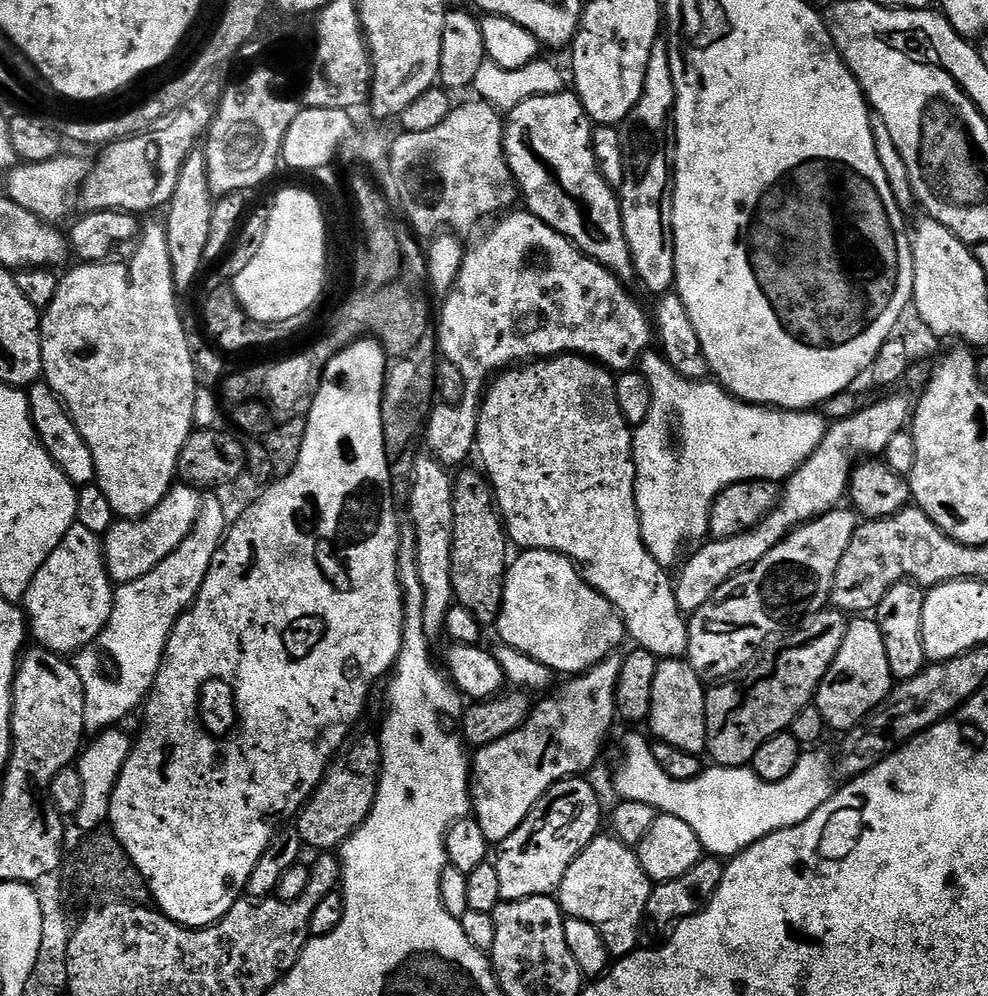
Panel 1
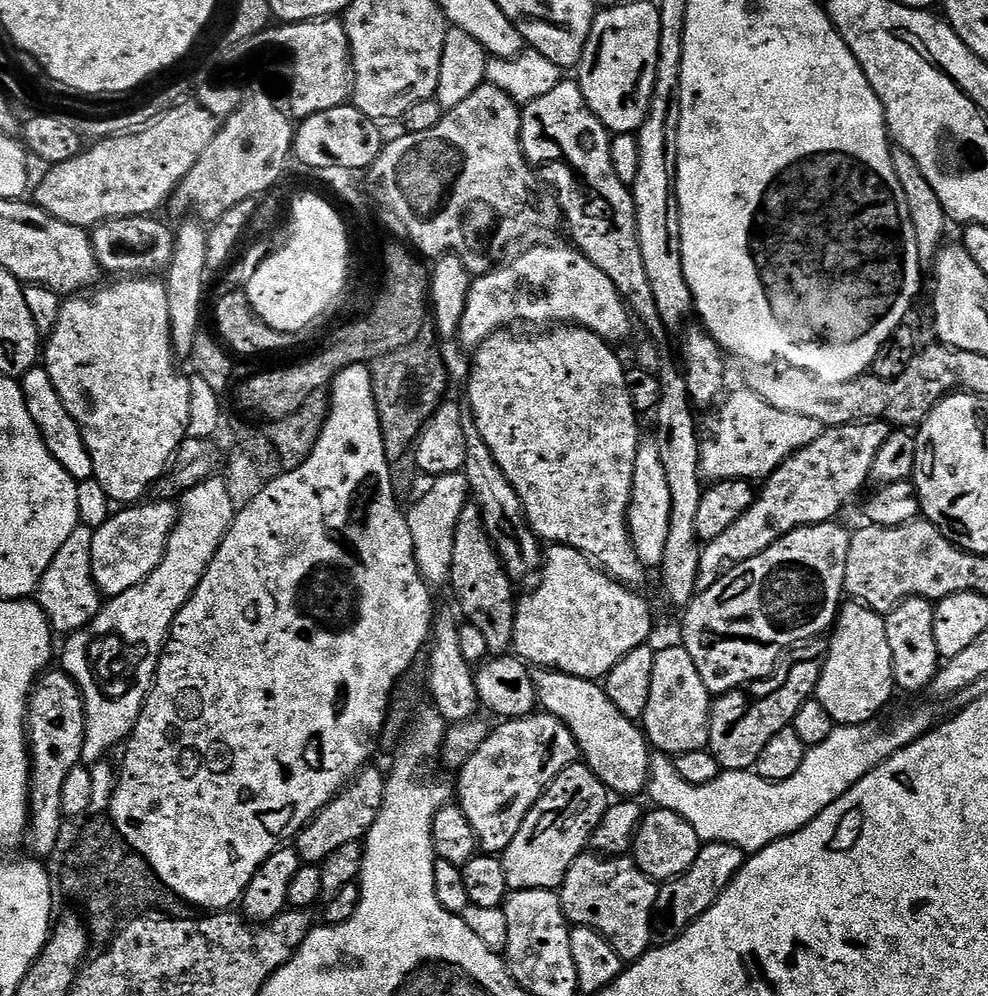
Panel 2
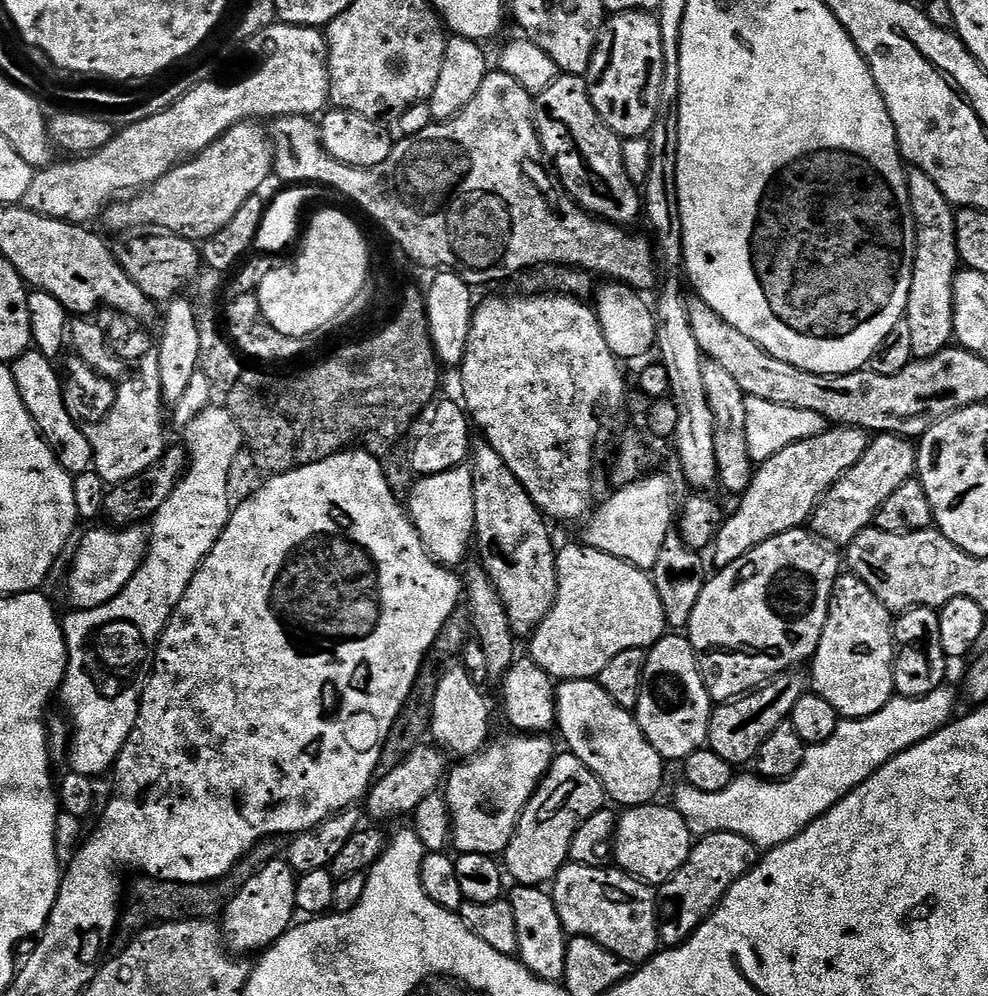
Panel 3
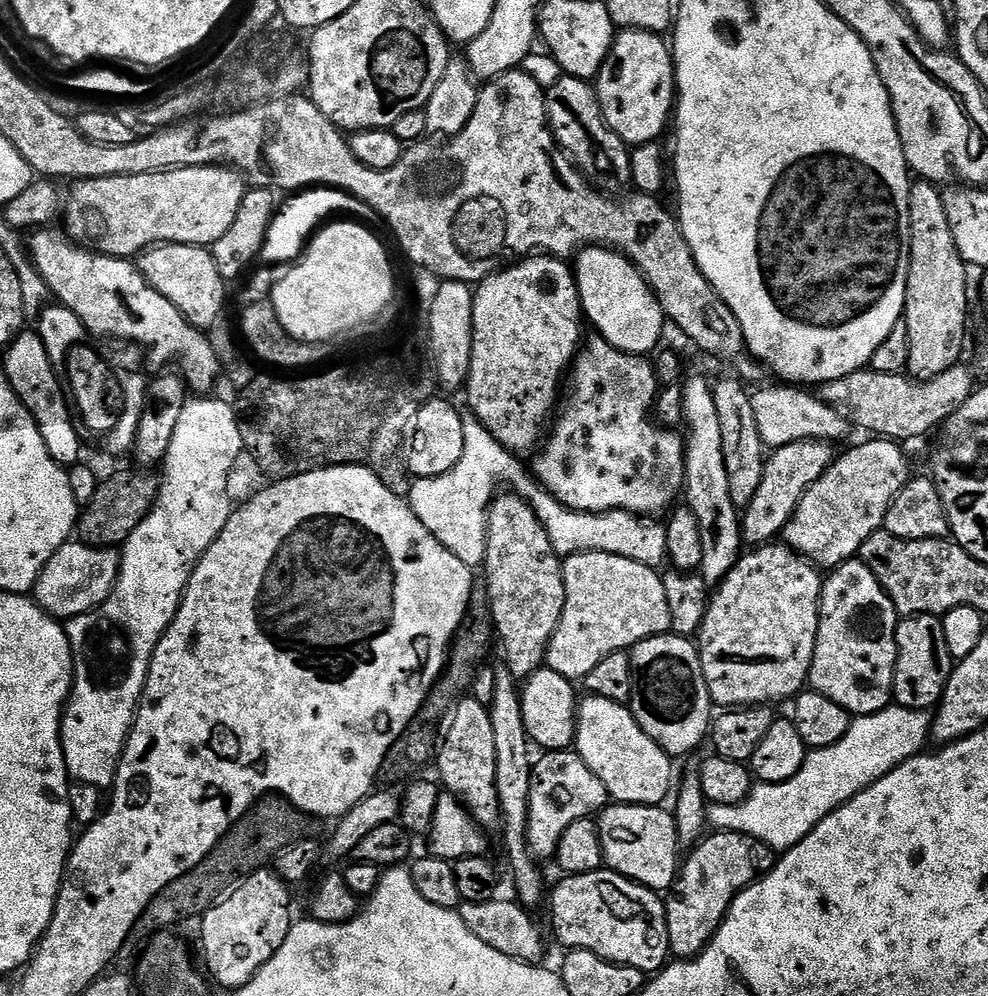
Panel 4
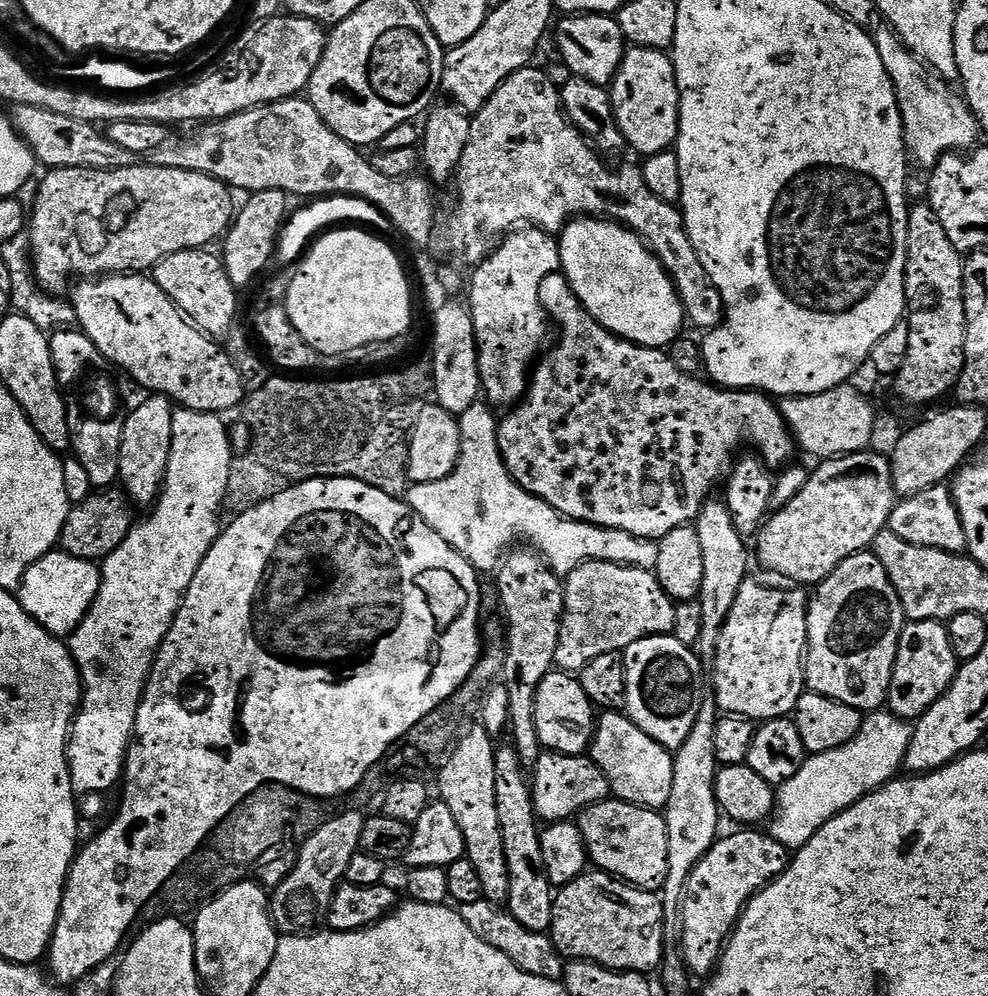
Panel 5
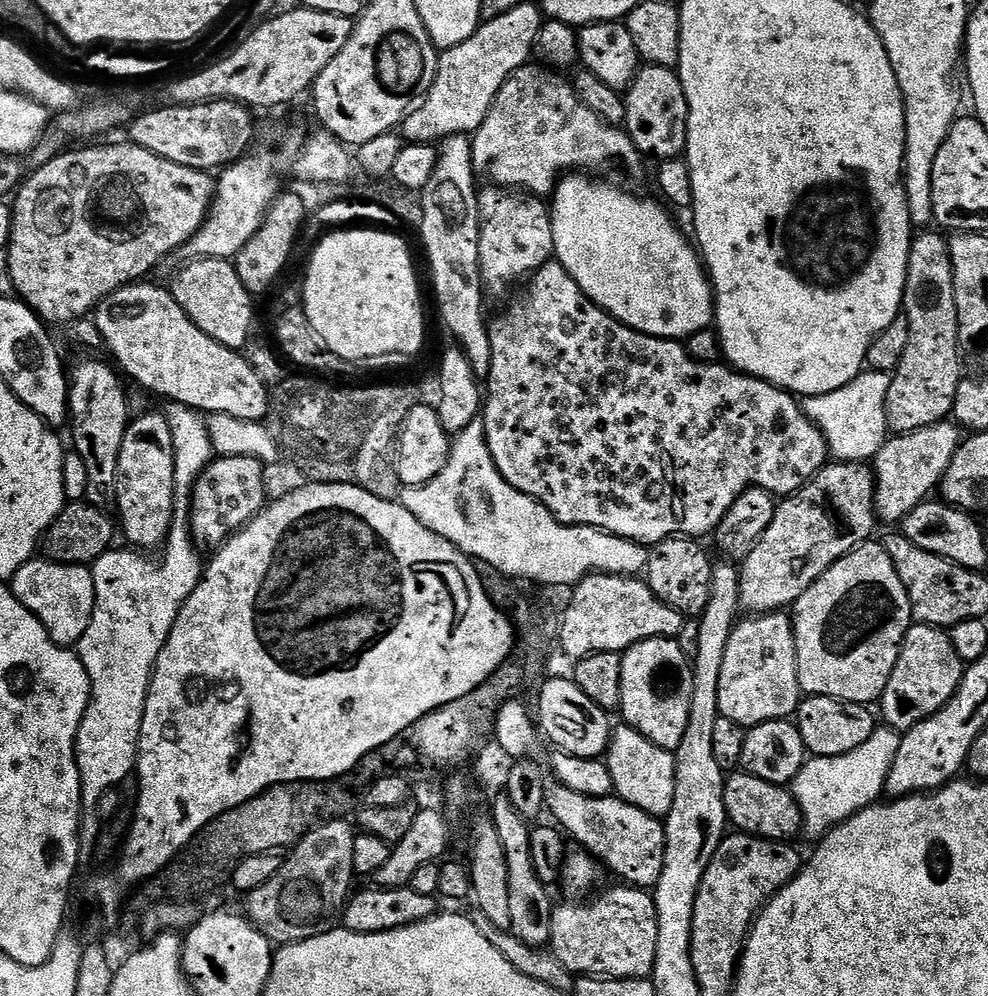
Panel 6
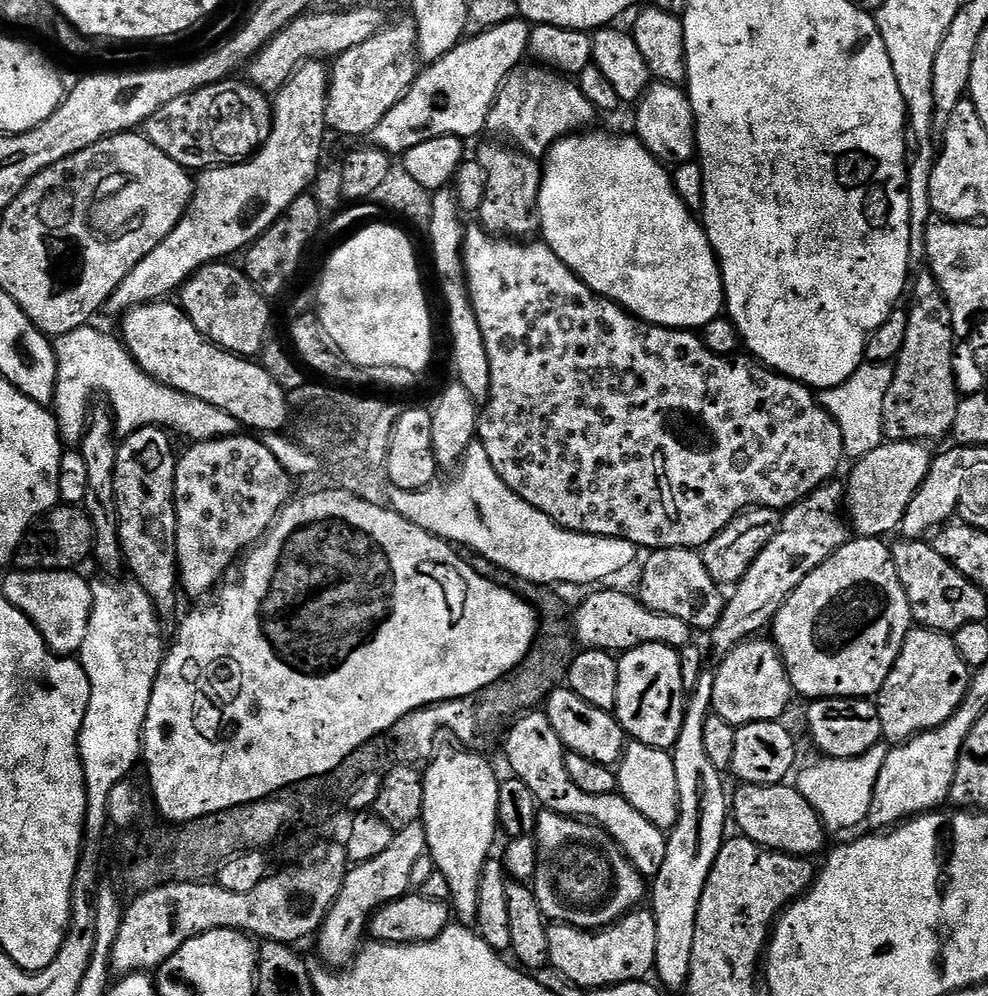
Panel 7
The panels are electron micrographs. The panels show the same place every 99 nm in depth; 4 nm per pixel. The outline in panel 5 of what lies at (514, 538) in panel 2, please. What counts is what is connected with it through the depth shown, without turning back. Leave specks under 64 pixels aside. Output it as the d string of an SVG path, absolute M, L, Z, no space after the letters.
M527 546L509 551L495 569L495 576L496 592L500 595L500 604L504 607L504 620L508 623L508 648L506 644L502 652L502 682L506 686L506 694L510 694L510 740L525 769L531 770L535 768L542 751L536 729L536 691L542 678L546 678L548 673L553 671L556 663L560 623L564 617L564 585L561 577L548 567L544 557Z

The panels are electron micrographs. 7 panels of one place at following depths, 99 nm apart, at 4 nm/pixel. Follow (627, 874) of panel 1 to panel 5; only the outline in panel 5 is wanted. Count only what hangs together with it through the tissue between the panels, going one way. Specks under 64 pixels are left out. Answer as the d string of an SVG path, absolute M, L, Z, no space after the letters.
M599 870L585 871L574 882L555 893L554 918L550 935L560 955L573 960L589 960L614 972L638 972L652 974L659 969L666 951L664 945L664 906L655 892L644 892L633 884L626 884L614 876Z

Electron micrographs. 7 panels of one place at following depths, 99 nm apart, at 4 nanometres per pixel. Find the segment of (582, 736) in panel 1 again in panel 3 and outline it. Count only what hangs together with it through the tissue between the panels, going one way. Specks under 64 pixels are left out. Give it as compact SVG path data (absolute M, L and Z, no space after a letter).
M511 734L505 740L493 739L483 752L461 761L451 769L442 788L444 801L448 803L452 819L452 844L457 853L480 854L499 857L508 848L510 838L518 826L524 807L536 792L544 775L550 770L552 760L558 755L558 747L548 734Z

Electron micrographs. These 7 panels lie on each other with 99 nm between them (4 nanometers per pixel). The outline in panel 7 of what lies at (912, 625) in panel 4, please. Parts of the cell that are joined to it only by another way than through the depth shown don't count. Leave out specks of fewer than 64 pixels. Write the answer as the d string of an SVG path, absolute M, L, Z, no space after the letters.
M913 627L874 700L881 716L883 739L895 746L911 740L919 732L942 726L960 709L969 683L969 666L962 662L953 637L946 632Z

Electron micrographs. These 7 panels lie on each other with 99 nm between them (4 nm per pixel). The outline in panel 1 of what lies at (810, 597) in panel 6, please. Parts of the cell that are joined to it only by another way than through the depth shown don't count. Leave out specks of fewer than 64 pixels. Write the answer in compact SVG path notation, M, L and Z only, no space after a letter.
M852 618L848 621L846 638L842 638L842 646L830 666L830 670L822 678L820 687L816 689L814 705L821 712L825 725L829 729L837 728L840 734L861 724L882 701L892 693L894 681L890 670L890 661L886 658L886 642L882 642L882 630L872 618Z

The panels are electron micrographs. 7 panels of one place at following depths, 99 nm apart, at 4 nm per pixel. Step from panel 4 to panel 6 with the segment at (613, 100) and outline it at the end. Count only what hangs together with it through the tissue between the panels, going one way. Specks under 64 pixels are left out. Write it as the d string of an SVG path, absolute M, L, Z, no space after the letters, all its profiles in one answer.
M657 64L641 67L626 89L624 101L623 127L634 142L634 146L645 157L656 156L657 161L677 159L688 147L688 103L682 90L679 75L673 69Z

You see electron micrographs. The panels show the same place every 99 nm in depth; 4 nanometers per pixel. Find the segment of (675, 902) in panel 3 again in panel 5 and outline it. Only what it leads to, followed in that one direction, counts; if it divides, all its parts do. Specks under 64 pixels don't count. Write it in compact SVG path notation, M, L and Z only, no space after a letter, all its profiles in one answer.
M736 830L733 836L717 839L710 851L703 856L694 866L690 878L684 887L684 900L680 904L680 914L678 925L680 924L680 945L678 951L684 958L684 964L689 973L696 972L711 973L715 969L720 953L726 947L726 941L736 929L736 924L740 921L740 914L747 906L749 900L761 892L767 884L771 884L788 869L790 859L790 849L782 846L767 831L764 830Z

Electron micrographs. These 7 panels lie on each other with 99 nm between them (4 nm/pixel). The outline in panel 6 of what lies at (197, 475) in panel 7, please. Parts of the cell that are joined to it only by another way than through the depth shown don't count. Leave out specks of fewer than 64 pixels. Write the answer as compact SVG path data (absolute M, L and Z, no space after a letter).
M216 456L212 463L206 465L190 493L192 540L197 549L220 549L266 507L269 496L268 488L264 485L264 472L265 465L254 458Z

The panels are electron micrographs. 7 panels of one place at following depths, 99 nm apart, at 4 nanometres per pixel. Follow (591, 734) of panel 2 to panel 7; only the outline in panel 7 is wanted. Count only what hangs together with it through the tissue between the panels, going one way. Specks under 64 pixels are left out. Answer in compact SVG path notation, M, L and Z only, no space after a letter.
M635 742L629 743L625 747L624 755L620 757L618 771L616 772L616 782L619 795L624 796L626 802L630 802L630 806L634 806L634 810L638 810L638 814L650 818L650 822L654 822L654 826L670 830L678 822L678 814L680 813L678 778L674 774L671 751Z

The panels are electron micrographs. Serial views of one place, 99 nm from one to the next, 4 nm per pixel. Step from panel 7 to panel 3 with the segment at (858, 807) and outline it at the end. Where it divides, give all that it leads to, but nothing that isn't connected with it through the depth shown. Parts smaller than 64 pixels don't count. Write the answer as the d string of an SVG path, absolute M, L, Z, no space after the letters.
M942 686L925 696L911 698L899 694L893 695L886 706L873 716L861 720L845 719L840 722L836 732L824 744L814 744L804 749L802 766L788 780L766 780L755 774L749 776L737 775L726 790L718 790L718 794L702 794L702 790L694 790L694 786L683 782L677 783L674 807L682 814L688 823L693 837L709 836L715 832L742 834L757 849L767 850L785 844L802 831L806 825L813 824L819 816L831 810L846 794L850 794L860 784L865 784L886 762L890 762L898 754L918 746L926 738L934 735L939 728L952 723L956 712L956 692L949 686Z

